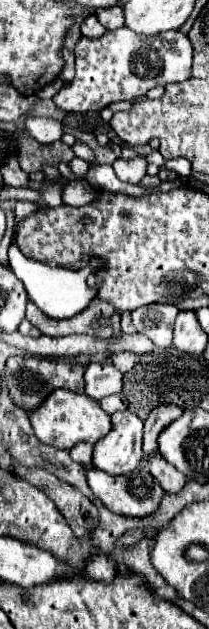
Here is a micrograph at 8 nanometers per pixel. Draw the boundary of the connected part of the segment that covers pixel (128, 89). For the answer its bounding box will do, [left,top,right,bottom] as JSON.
[52,28,192,112]

